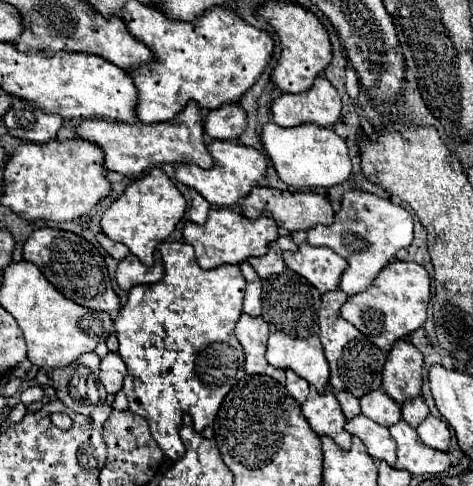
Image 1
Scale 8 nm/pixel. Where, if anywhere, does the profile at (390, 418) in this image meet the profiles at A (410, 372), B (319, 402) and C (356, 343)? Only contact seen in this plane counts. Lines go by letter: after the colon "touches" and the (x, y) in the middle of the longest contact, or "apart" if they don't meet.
A: touches (390, 397)
B: apart
C: touches (369, 391)

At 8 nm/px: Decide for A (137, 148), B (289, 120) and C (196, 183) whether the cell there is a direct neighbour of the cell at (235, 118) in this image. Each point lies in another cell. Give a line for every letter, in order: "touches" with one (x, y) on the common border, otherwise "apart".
A: touches (203, 125)
B: apart
C: touches (222, 139)

